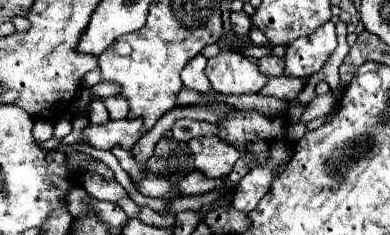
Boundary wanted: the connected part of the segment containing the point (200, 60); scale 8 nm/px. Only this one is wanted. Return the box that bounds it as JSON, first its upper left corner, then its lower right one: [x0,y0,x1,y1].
[182,53,222,101]

